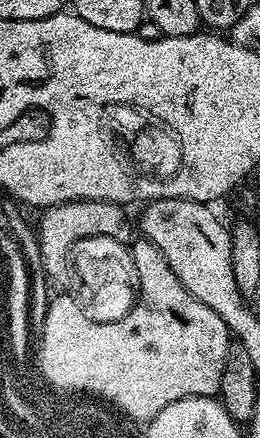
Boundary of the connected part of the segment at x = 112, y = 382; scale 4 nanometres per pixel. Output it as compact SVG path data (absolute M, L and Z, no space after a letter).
M144 238L134 239L131 244L131 251L135 262L135 270L137 271L139 291L136 304L123 318L118 320L96 318L97 320L92 320L92 315L83 314L79 310L77 301L72 296L68 294L54 295L50 299L47 318L45 319L49 324L49 362L47 366L53 372L50 374L49 380L53 383L54 389L59 390L59 388L62 388L65 392L90 392L91 395L98 396L99 399L106 400L109 404L114 404L123 415L130 416L133 420L148 422L155 418L155 414L159 414L159 410L163 410L163 406L171 406L171 402L179 402L188 396L216 397L220 393L223 362L227 358L231 333L223 322L223 318L219 318L219 314L215 314L215 310L211 310L211 306L203 306L203 302L199 302L199 298L192 296L183 286L183 282L179 282L179 278L175 278L171 266L167 266L167 258L163 258L163 254L159 254L159 250L150 240Z

